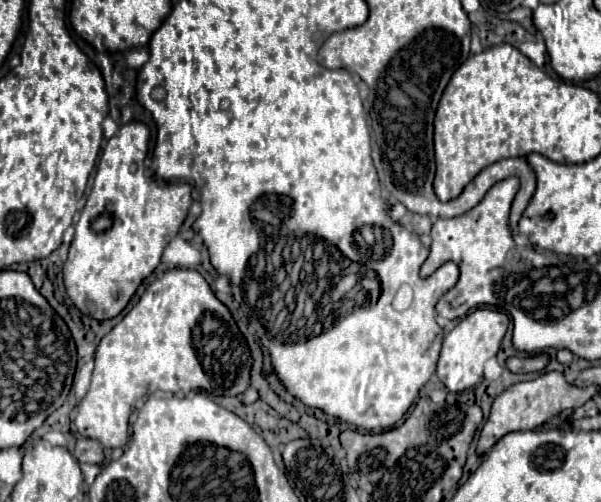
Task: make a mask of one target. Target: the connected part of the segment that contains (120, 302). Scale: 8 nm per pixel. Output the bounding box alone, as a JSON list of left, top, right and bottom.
[63,122,193,320]

